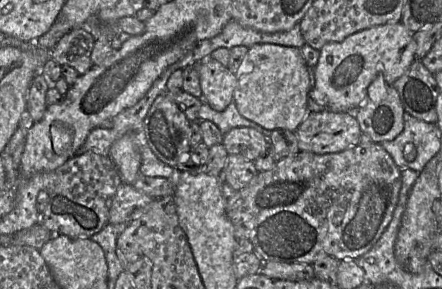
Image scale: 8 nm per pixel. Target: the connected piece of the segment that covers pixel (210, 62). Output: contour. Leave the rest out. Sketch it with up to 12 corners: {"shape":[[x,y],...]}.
{"shape":[[210,56],[199,61],[203,100],[233,101],[237,75]]}

